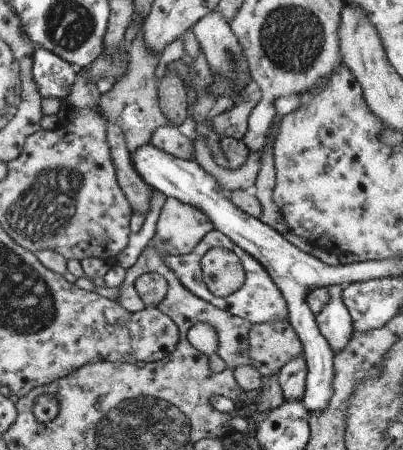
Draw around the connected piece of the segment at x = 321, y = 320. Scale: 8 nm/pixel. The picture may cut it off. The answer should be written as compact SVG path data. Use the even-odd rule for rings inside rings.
M340 285L327 287L328 301L320 309L320 313L314 316L320 335L326 339L332 353L338 353L346 347L352 335L351 317L342 301L340 301Z

